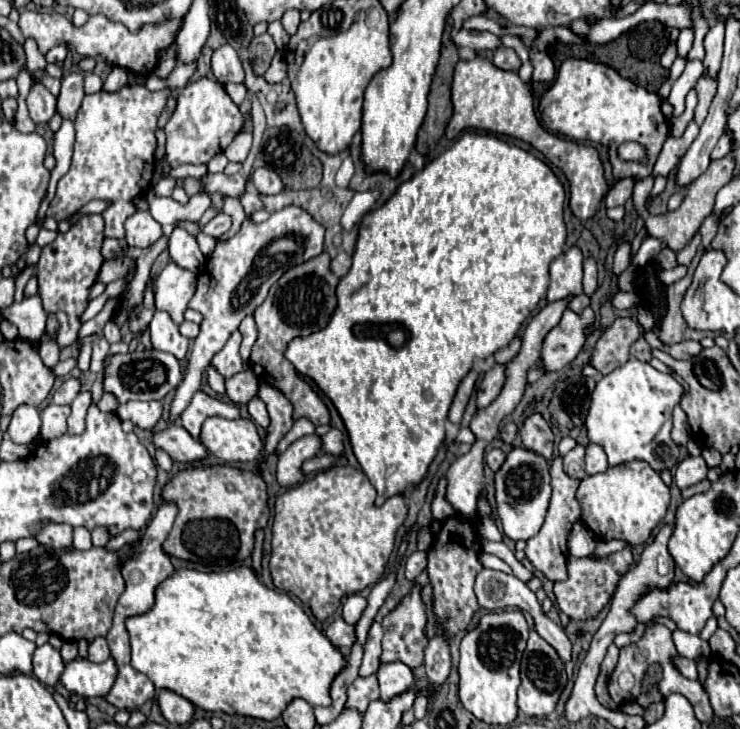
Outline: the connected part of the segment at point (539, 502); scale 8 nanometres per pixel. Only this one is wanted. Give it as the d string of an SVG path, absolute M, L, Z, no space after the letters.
M515 446L507 454L505 464L495 474L497 514L503 522L505 536L509 536L511 540L529 540L543 526L551 496L549 468L551 468L549 462L541 454L535 454L533 450L527 450L523 446Z

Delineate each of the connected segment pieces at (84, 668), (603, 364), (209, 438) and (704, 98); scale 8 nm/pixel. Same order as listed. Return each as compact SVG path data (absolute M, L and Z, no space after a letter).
M77 658L65 665L60 681L67 690L81 694L85 698L97 698L111 690L117 676L113 658L103 664L93 664L89 660Z
M617 318L597 340L591 356L591 364L609 374L629 360L629 346L641 336L641 326L631 318Z
M207 418L201 430L201 442L225 462L255 462L263 450L255 422L243 418Z
M703 74L697 84L695 84L695 90L697 90L697 98L699 98L699 104L695 108L695 122L701 126L705 122L705 116L707 116L707 110L715 98L715 90L717 90L717 78L707 78L707 74Z

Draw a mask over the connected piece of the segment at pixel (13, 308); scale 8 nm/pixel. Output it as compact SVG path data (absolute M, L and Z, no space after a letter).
M39 296L25 298L21 302L13 302L9 308L3 310L5 320L13 322L19 328L19 336L27 342L37 344L45 334L47 316Z

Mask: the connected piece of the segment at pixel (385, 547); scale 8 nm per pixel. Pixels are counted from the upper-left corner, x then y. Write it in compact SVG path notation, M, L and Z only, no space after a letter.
M333 466L289 488L277 498L271 542L273 552L269 560L273 584L309 604L319 620L329 618L345 596L377 584L385 574L385 566L395 546L395 534L407 518L407 502L403 494L395 494L383 506L375 506L375 496L377 490L361 470L351 466Z

